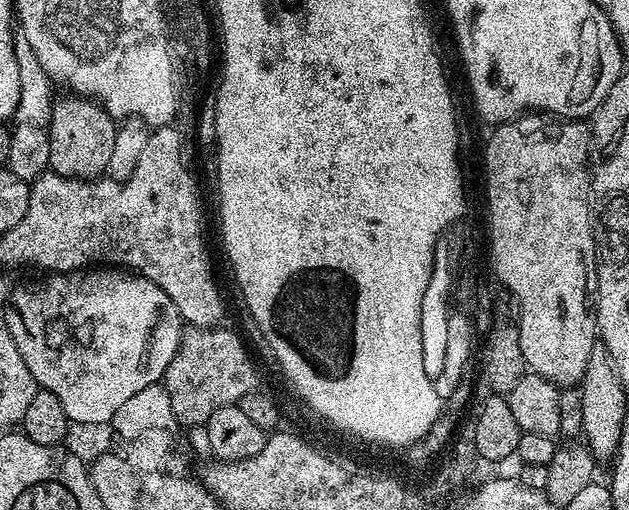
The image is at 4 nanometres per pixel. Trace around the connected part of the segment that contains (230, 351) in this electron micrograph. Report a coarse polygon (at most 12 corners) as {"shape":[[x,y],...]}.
{"shape":[[184,329],[162,385],[184,427],[256,393],[231,330]]}

